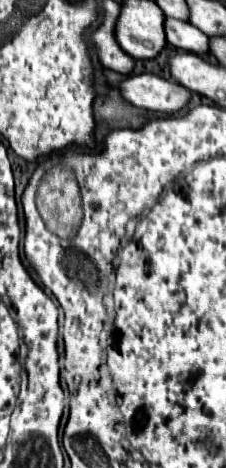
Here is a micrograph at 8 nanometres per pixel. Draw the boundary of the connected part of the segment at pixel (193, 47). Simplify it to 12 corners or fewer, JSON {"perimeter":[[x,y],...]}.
{"perimeter":[[165,20],[167,42],[197,56],[209,38],[189,22]]}

